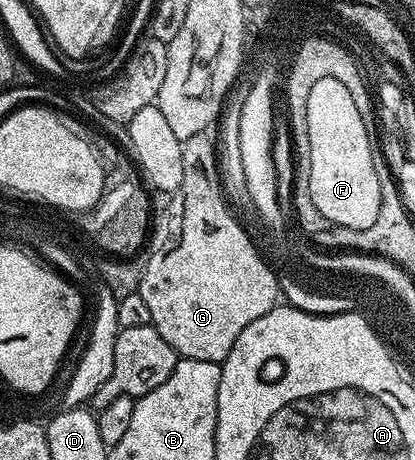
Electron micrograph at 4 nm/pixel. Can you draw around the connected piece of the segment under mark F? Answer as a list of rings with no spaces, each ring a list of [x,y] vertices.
[[[325,80],[325,82],[317,83],[317,87],[313,88],[313,93],[309,99],[309,119],[307,120],[308,136],[311,137],[311,175],[310,175],[310,193],[312,201],[312,210],[318,211],[326,220],[326,224],[334,227],[346,227],[347,229],[367,229],[371,225],[375,225],[375,217],[379,217],[379,201],[381,194],[379,193],[379,177],[375,177],[375,168],[371,162],[371,144],[366,143],[365,131],[362,130],[361,119],[358,118],[354,110],[353,103],[350,103],[348,92],[345,88],[333,80]]]

